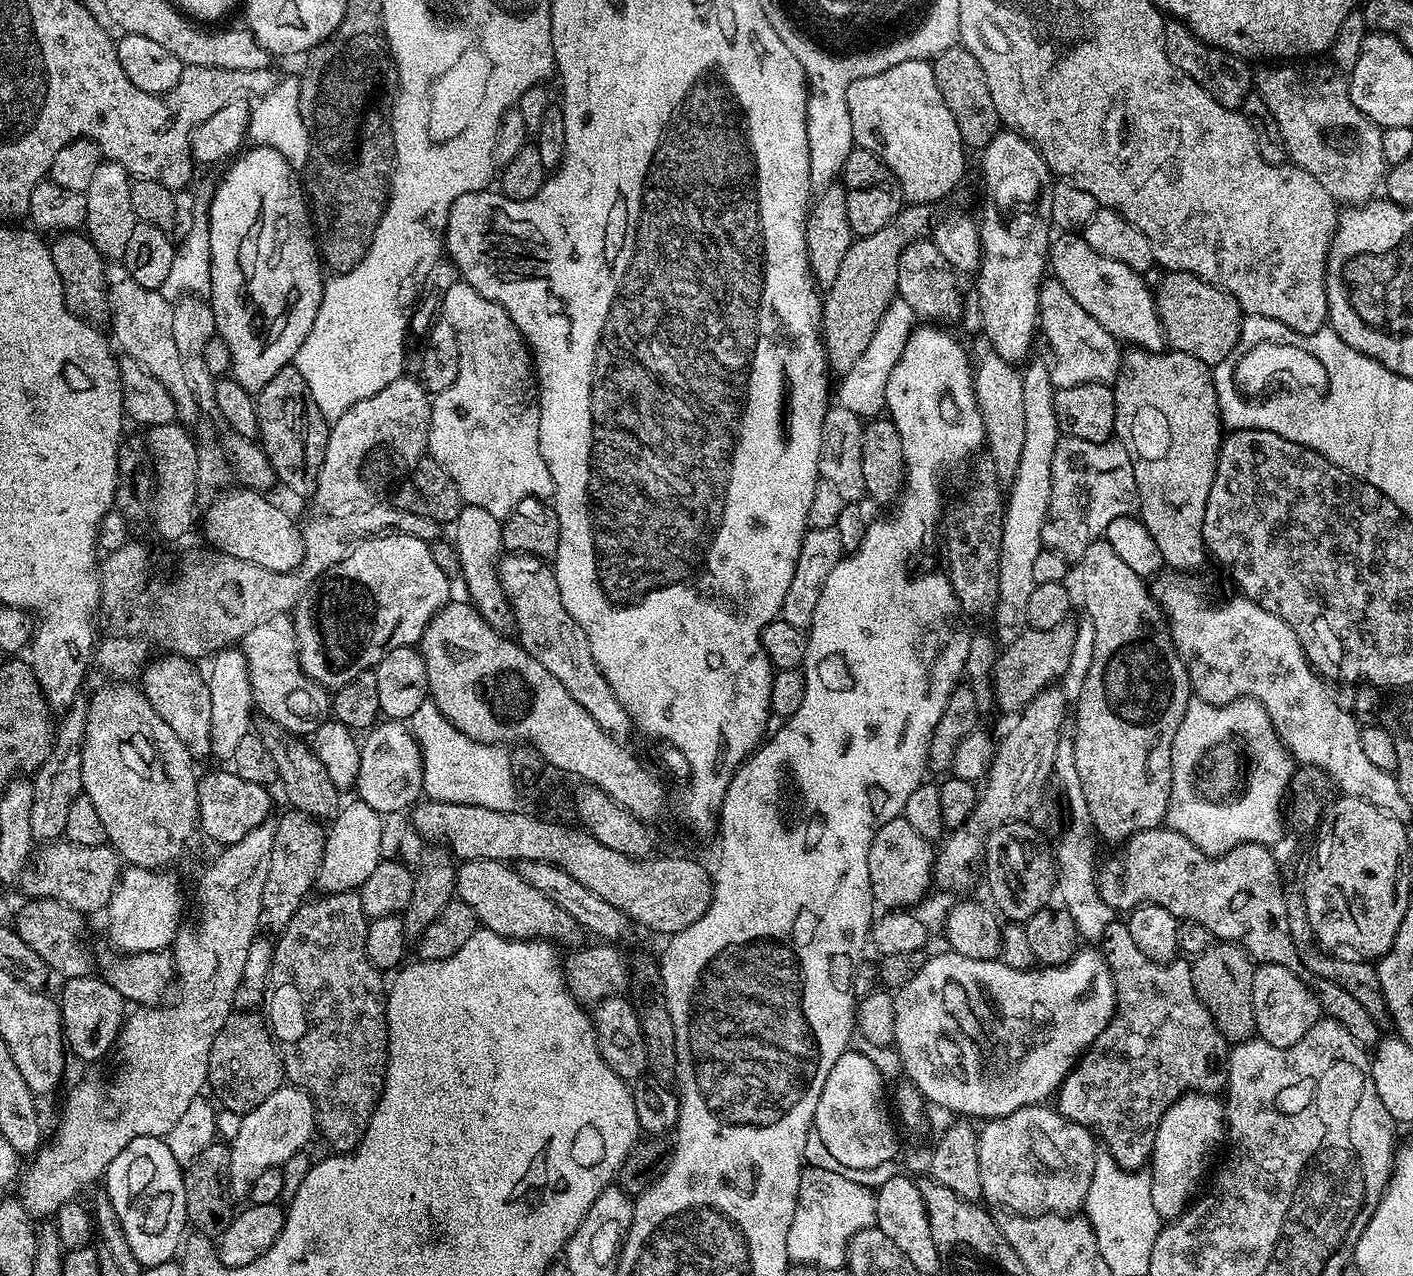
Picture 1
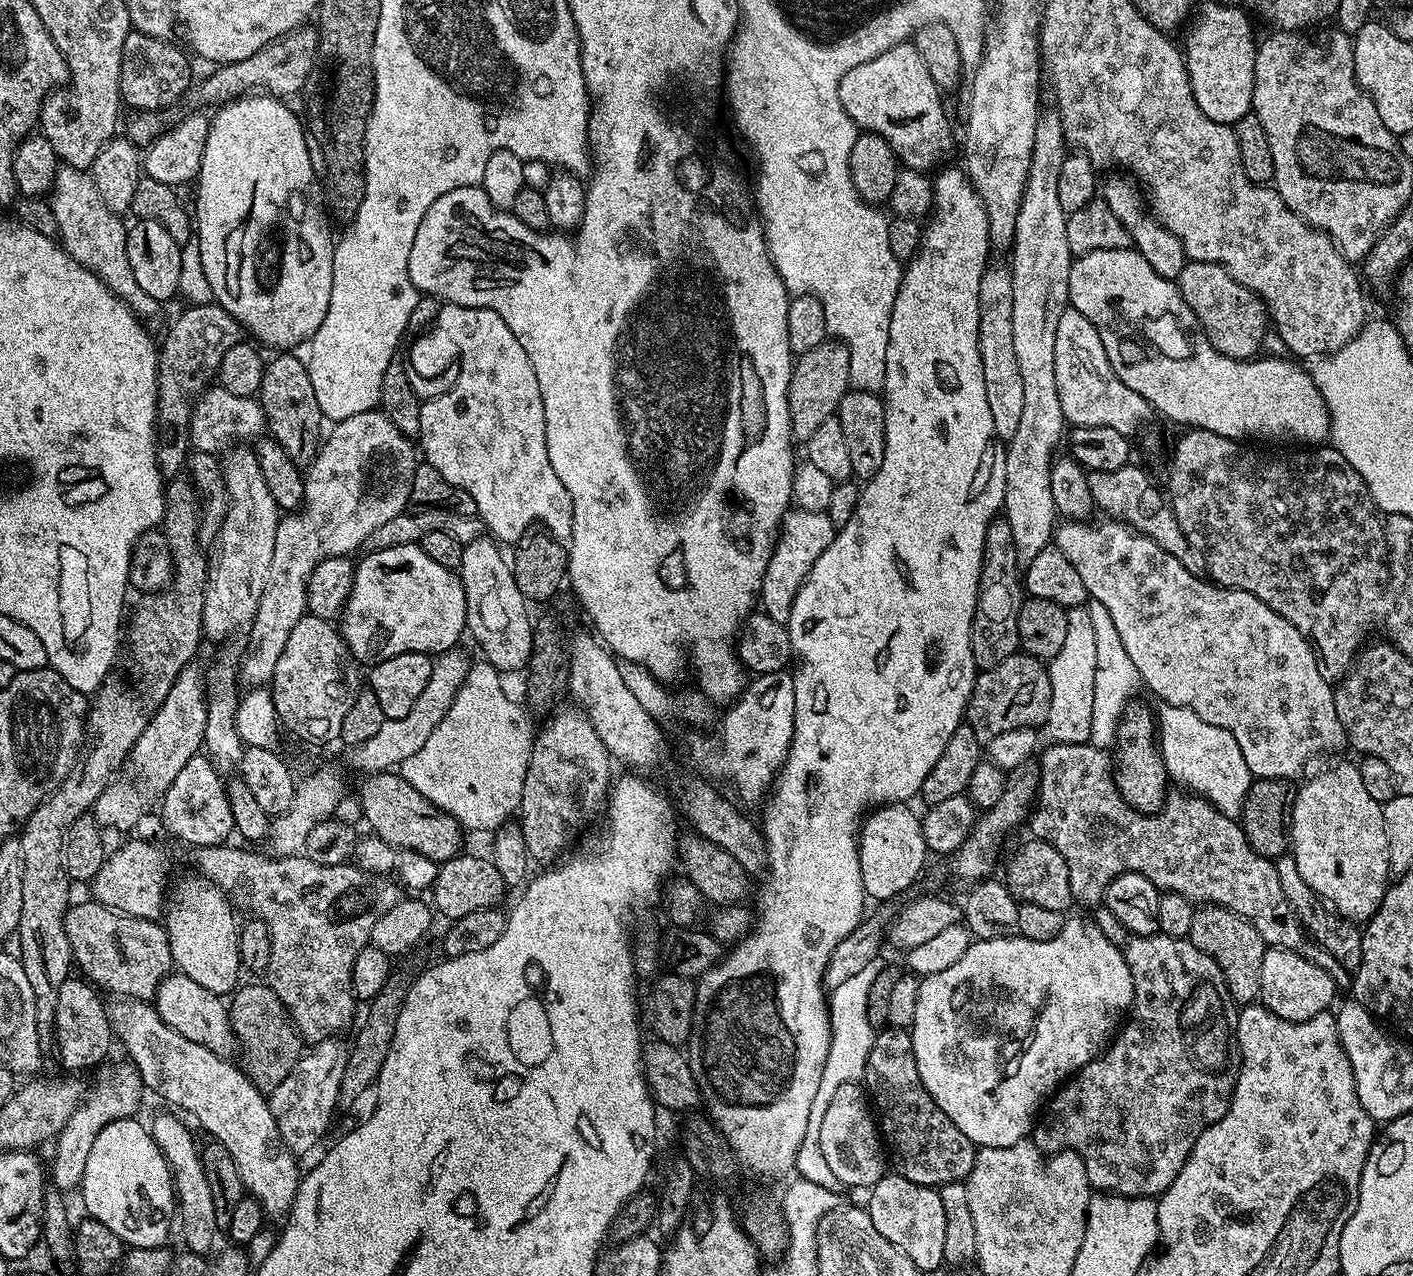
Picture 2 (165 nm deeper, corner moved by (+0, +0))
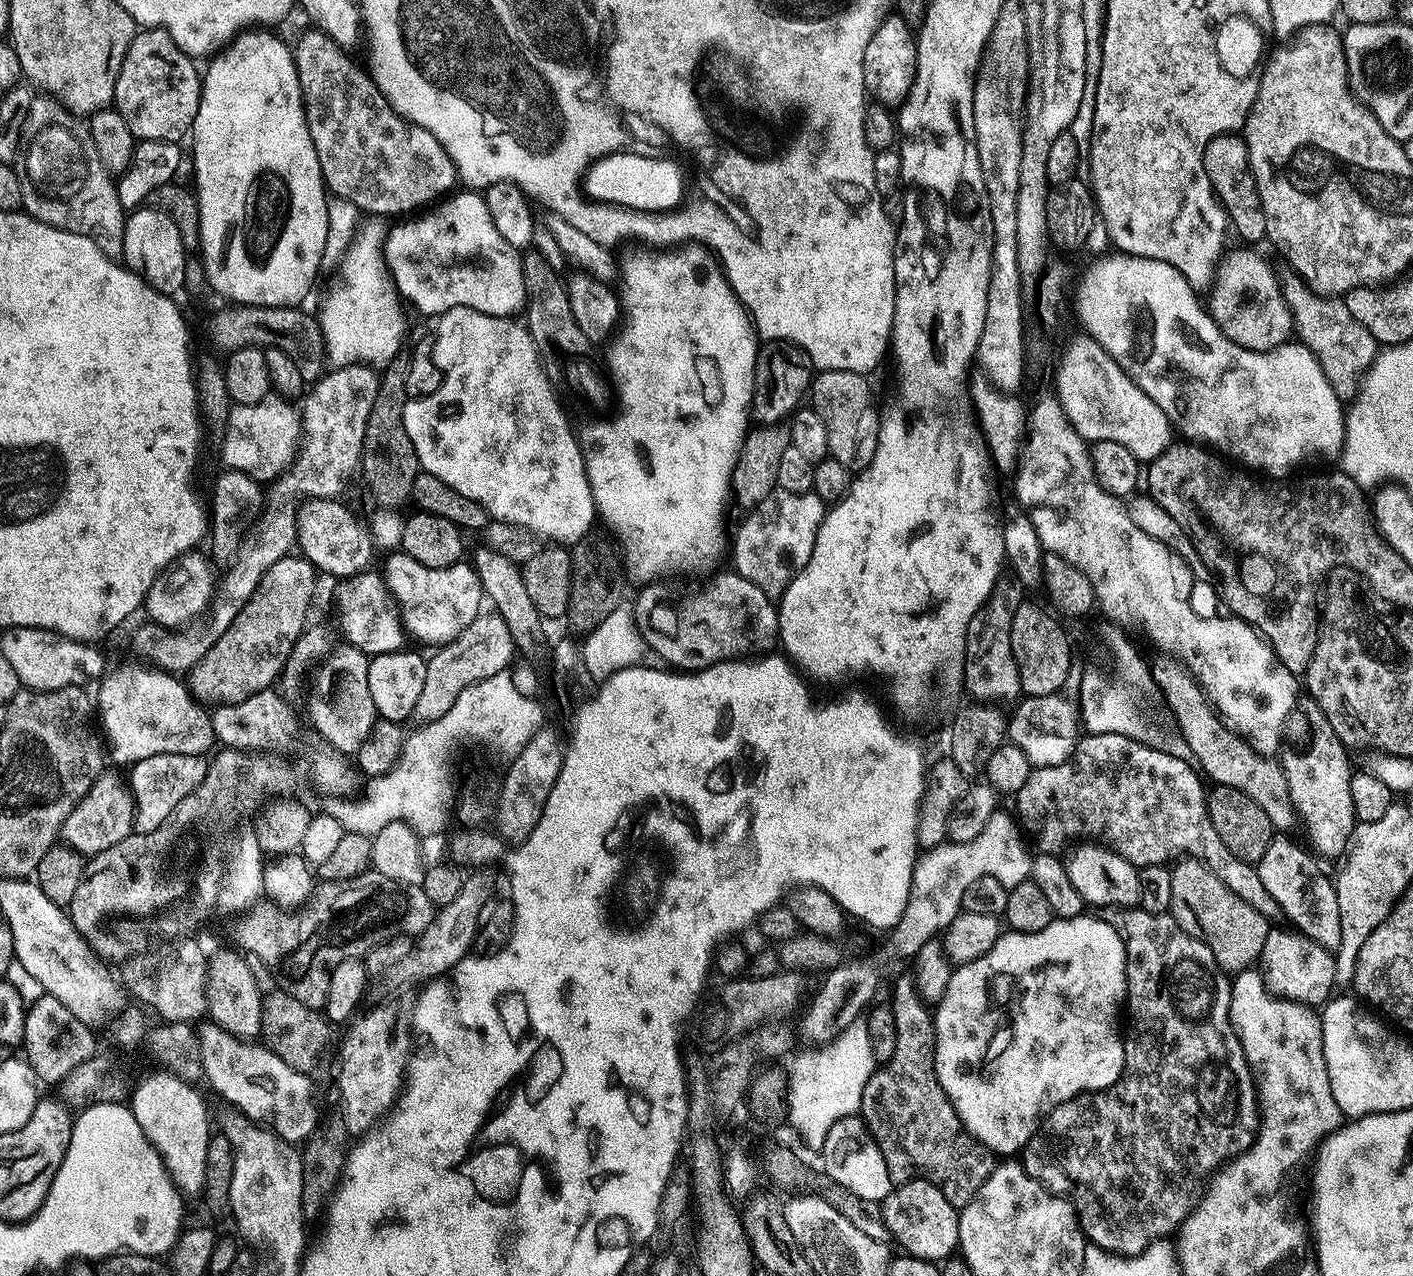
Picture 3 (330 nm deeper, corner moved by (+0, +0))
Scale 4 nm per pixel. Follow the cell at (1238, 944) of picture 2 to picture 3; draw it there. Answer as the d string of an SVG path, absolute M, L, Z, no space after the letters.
M1184 858L1177 864L1180 865L1171 869L1174 898L1170 915L1186 934L1202 942L1210 954L1214 954L1218 966L1226 974L1249 971L1259 961L1262 946L1266 946L1269 917L1258 914L1254 906L1242 902L1242 898L1238 898L1218 874L1209 870L1203 860Z

